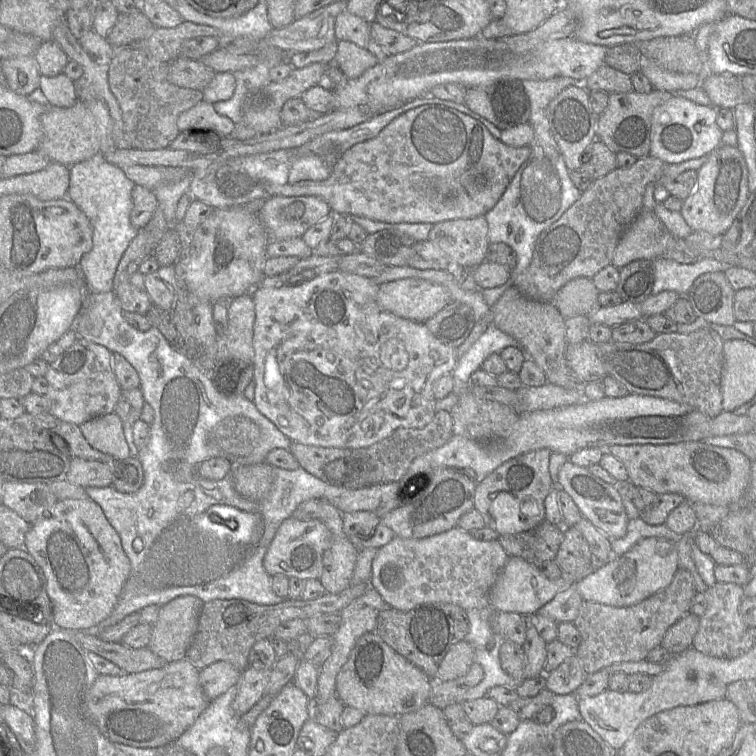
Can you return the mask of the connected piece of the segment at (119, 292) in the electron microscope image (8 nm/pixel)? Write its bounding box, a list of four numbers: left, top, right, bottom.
[114,271,152,315]

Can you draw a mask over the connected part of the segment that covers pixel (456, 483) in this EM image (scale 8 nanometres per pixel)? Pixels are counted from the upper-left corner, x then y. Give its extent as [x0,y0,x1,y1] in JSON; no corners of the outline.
[380,469,477,539]

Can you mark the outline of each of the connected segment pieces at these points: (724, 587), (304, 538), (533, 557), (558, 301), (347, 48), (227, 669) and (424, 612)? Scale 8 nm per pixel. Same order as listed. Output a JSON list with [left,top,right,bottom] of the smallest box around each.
[[691,582,748,658],[263,517,331,580],[498,521,564,567],[551,277,599,319],[333,41,377,79],[199,661,242,700],[375,603,469,679]]

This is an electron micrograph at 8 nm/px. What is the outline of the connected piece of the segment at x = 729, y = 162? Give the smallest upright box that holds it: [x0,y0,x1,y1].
[680,144,750,235]

